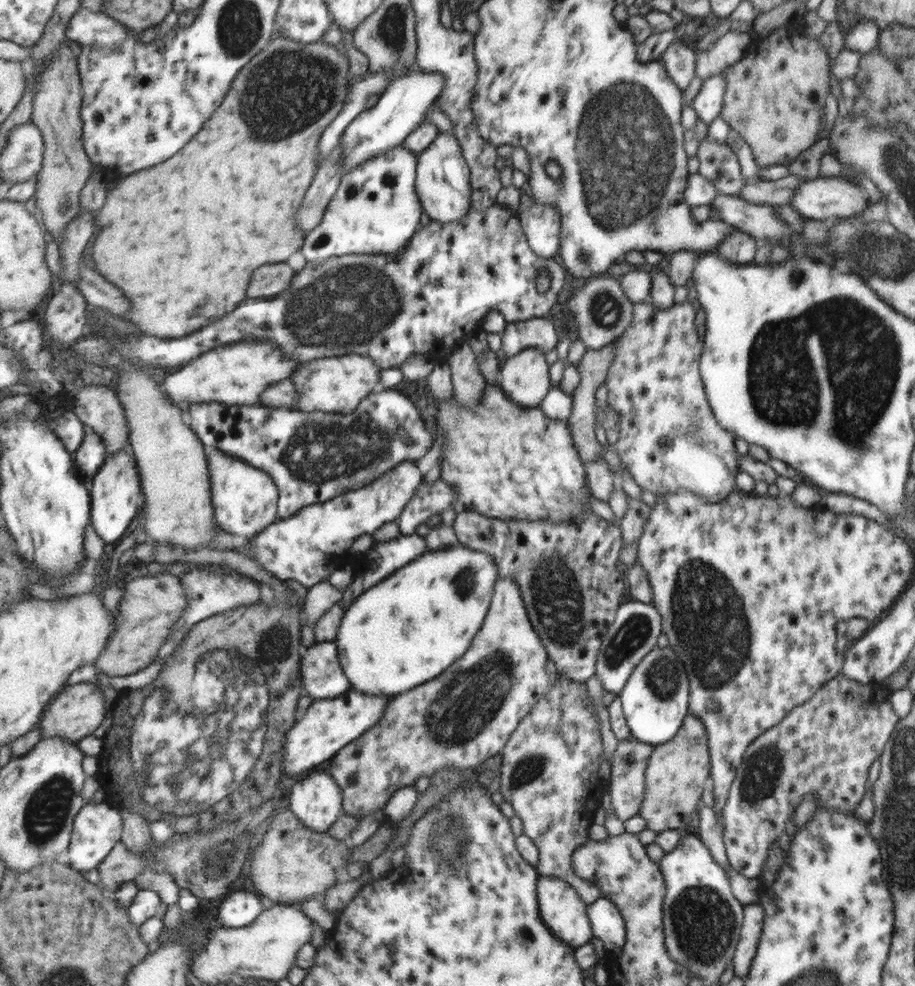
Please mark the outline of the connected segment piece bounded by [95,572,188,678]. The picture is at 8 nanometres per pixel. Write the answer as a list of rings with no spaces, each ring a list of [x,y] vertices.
[[[165,572],[147,574],[127,584],[122,589],[124,594],[118,606],[118,628],[98,658],[96,670],[102,671],[110,678],[129,676],[149,666],[161,645],[166,642],[167,636],[174,631],[174,625],[185,614],[188,601],[182,584],[180,577]]]

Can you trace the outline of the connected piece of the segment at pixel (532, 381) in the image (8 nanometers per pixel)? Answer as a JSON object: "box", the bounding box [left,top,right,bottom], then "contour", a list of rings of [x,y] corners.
{"box":[498,349,549,407],"contour":[[[523,349],[506,358],[498,369],[498,384],[511,402],[537,407],[549,390],[547,362],[539,349]]]}

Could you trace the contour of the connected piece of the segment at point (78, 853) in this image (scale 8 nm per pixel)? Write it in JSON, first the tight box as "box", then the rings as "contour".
{"box":[68,800,123,873],"contour":[[[106,800],[99,804],[86,804],[74,822],[73,838],[68,849],[69,866],[81,873],[89,872],[89,870],[97,871],[122,840],[123,821],[121,810]]]}

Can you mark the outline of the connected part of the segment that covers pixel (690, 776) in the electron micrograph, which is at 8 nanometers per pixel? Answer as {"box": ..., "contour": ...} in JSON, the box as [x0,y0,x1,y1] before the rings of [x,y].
{"box":[638,715,710,833],"contour":[[[691,715],[687,722],[682,722],[683,730],[679,730],[679,738],[670,738],[660,745],[654,745],[654,750],[646,762],[645,796],[638,818],[645,820],[645,829],[655,833],[667,828],[679,828],[695,810],[699,794],[703,790],[703,782],[709,774],[710,752],[705,748],[705,730],[701,720]]]}

